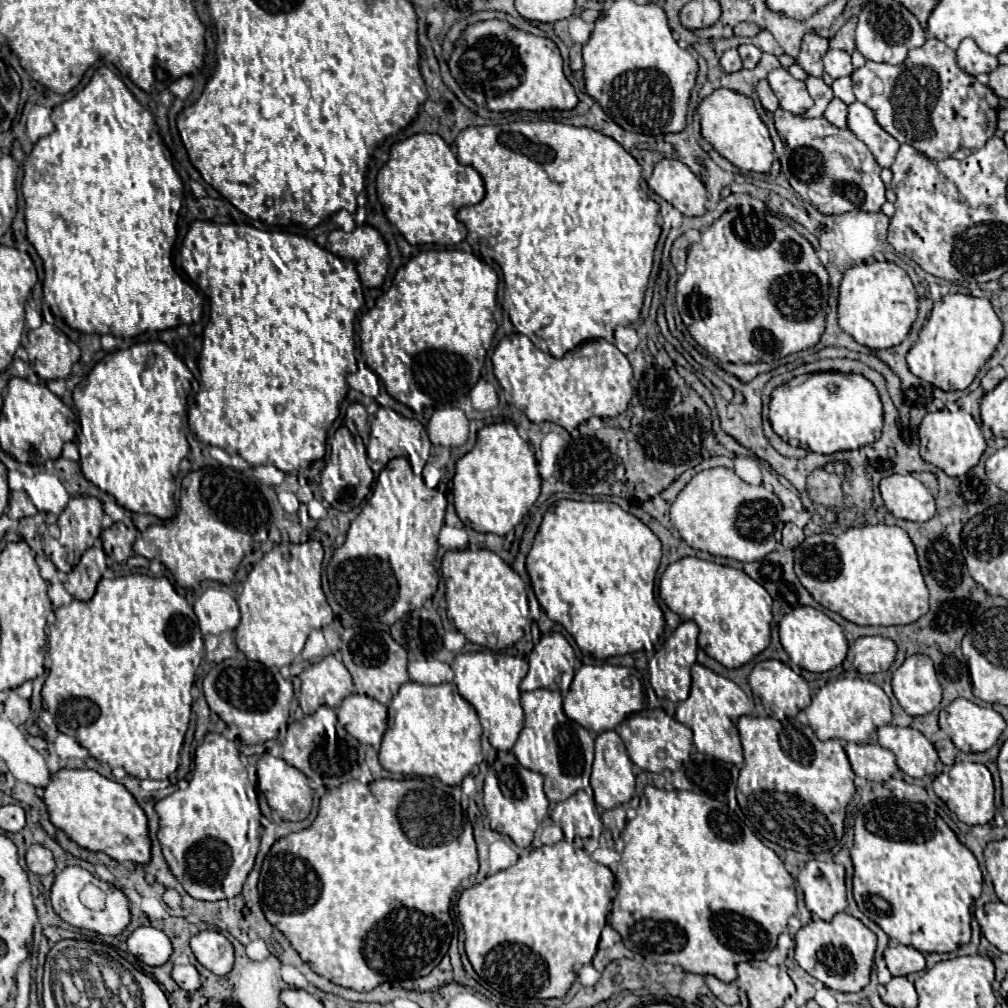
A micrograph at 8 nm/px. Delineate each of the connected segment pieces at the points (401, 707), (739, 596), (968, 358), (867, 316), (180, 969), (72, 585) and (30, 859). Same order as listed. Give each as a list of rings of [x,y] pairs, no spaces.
[[[406,682],[388,704],[388,730],[382,738],[380,764],[384,770],[392,774],[428,776],[428,778],[438,778],[446,786],[458,786],[464,780],[464,776],[468,776],[472,768],[478,764],[478,760],[482,758],[481,735],[482,726],[476,710],[472,708],[470,702],[466,702],[458,694],[454,684],[424,686],[418,682]]]
[[[682,558],[664,570],[660,598],[682,620],[698,624],[698,644],[726,668],[740,668],[770,644],[773,599],[758,582],[736,568],[700,558]]]
[[[948,294],[934,302],[930,318],[924,322],[918,342],[908,352],[910,372],[936,388],[964,390],[976,372],[988,362],[1002,336],[1002,322],[992,310],[990,300],[970,294]]]
[[[872,262],[852,266],[844,272],[838,296],[838,324],[858,344],[884,350],[906,340],[918,312],[918,296],[910,276],[894,262]]]
[[[174,964],[172,978],[182,990],[194,990],[194,988],[198,988],[198,984],[202,984],[200,976],[198,976],[198,972],[192,964],[186,964],[186,966],[176,966]]]
[[[78,562],[72,572],[68,574],[68,580],[64,582],[64,588],[76,598],[76,600],[90,600],[96,592],[96,584],[98,584],[98,576],[92,576],[88,572],[88,568]]]
[[[32,844],[26,850],[26,866],[34,874],[50,874],[54,870],[54,856],[48,848],[44,848],[40,844]]]

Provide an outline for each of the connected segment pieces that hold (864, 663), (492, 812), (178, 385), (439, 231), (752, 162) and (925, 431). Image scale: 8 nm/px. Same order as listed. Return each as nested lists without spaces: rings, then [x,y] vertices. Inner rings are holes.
[[[866,636],[851,644],[847,659],[860,674],[886,672],[896,658],[896,644],[888,638]]]
[[[512,752],[500,754],[484,780],[484,806],[490,820],[490,828],[510,836],[512,842],[520,848],[530,846],[534,830],[548,814],[548,798],[542,790],[542,784],[544,784],[542,774],[522,768],[518,760],[512,756]]]
[[[140,342],[140,344],[134,344],[126,350],[118,350],[118,352],[112,352],[112,354],[106,354],[94,368],[92,372],[86,376],[86,386],[84,388],[74,388],[74,404],[78,408],[78,418],[80,418],[80,428],[82,436],[78,438],[78,451],[80,454],[80,466],[81,471],[84,472],[84,476],[96,484],[100,490],[112,494],[116,498],[116,502],[120,506],[124,506],[126,510],[130,512],[140,512],[140,514],[152,514],[152,516],[158,516],[160,520],[168,520],[174,516],[174,490],[176,490],[176,484],[174,484],[174,474],[178,472],[178,466],[180,466],[180,460],[186,458],[190,452],[190,446],[188,440],[186,440],[186,434],[182,432],[184,428],[184,416],[186,416],[186,398],[188,398],[188,392],[192,389],[192,385],[188,378],[194,378],[190,370],[186,368],[186,364],[176,358],[170,348],[162,342],[158,342],[158,350],[152,342]]]
[[[414,134],[390,148],[390,158],[382,166],[376,178],[378,200],[386,218],[400,230],[410,244],[442,244],[452,246],[464,240],[466,226],[456,220],[456,212],[462,206],[478,204],[484,198],[484,182],[472,166],[462,166],[452,154],[450,146],[438,134]]]
[[[718,88],[710,96],[706,96],[698,106],[698,116],[702,124],[702,136],[706,142],[712,144],[712,148],[730,160],[736,168],[748,170],[748,172],[770,172],[772,160],[774,160],[774,146],[768,134],[766,124],[760,120],[752,98],[738,94],[734,90]]]
[[[944,408],[944,410],[936,410],[936,412],[926,414],[918,428],[918,436],[922,458],[926,462],[938,466],[940,470],[944,470],[951,477],[964,476],[970,468],[974,468],[978,464],[982,452],[986,450],[986,440],[982,436],[978,424],[964,410],[950,412]]]

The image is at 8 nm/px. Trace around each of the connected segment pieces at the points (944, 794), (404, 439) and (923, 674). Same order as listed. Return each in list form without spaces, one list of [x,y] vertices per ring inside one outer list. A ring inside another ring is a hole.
[[[956,762],[950,772],[940,774],[934,778],[934,792],[940,800],[946,802],[946,806],[958,816],[960,822],[968,826],[982,826],[988,824],[994,814],[994,783],[990,770],[984,764],[976,762]]]
[[[378,408],[378,412],[372,416],[370,426],[372,426],[372,432],[370,432],[368,447],[366,446],[370,460],[387,464],[388,460],[392,460],[396,456],[404,456],[410,462],[412,470],[417,475],[422,474],[423,468],[430,457],[432,447],[425,426],[422,426],[420,422],[416,422],[416,420],[402,418],[392,408]]]
[[[910,656],[894,670],[892,690],[900,706],[910,716],[930,714],[942,698],[942,686],[928,656]]]

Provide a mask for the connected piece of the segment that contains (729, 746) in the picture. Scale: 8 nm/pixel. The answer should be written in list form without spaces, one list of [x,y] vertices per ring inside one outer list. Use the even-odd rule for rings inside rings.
[[[694,664],[692,666],[692,688],[690,688],[690,696],[688,700],[680,702],[676,708],[674,718],[684,724],[690,726],[694,732],[694,746],[698,752],[712,756],[716,760],[722,762],[730,762],[734,766],[742,766],[744,758],[742,758],[742,746],[740,746],[740,736],[738,736],[738,728],[736,722],[740,716],[750,714],[754,708],[752,698],[746,696],[746,692],[734,684],[732,680],[714,674],[710,668]]]

